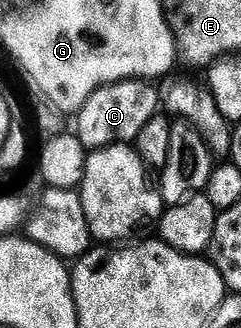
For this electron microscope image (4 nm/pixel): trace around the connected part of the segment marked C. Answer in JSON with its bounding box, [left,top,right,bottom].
[74,79,162,151]

